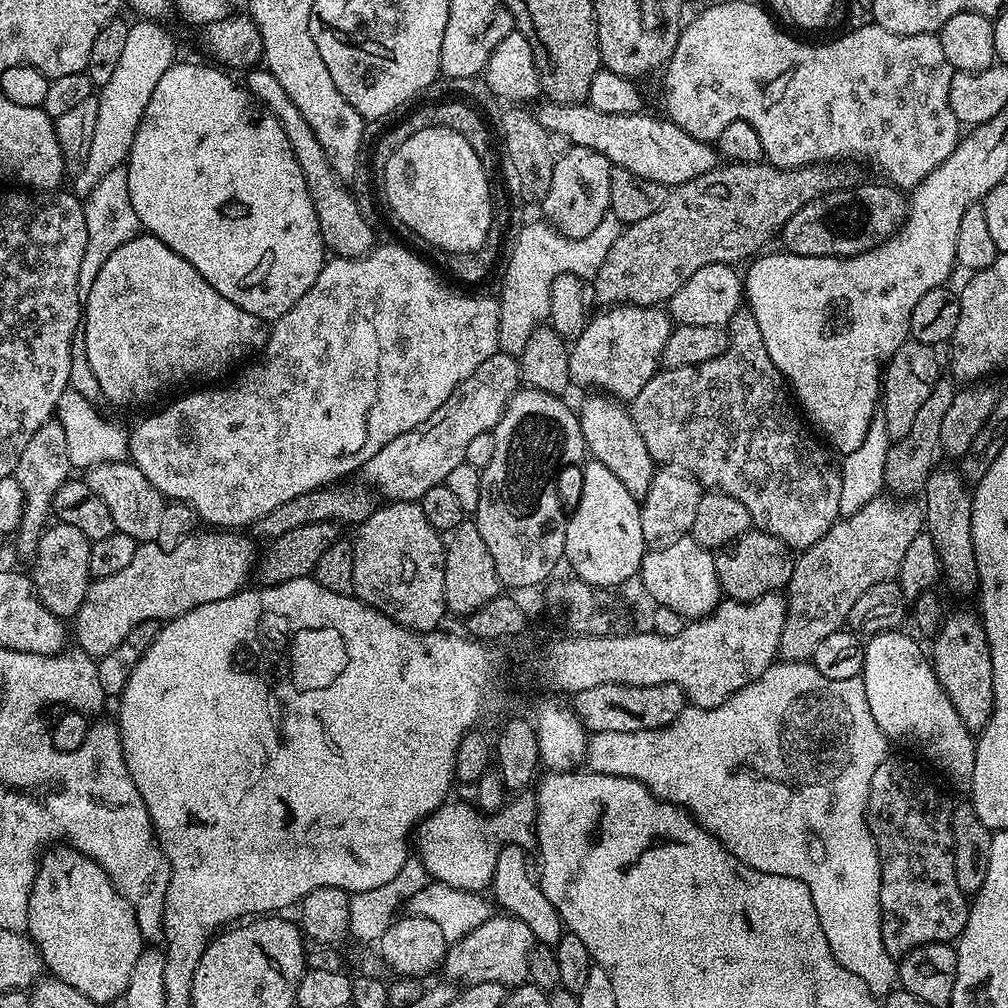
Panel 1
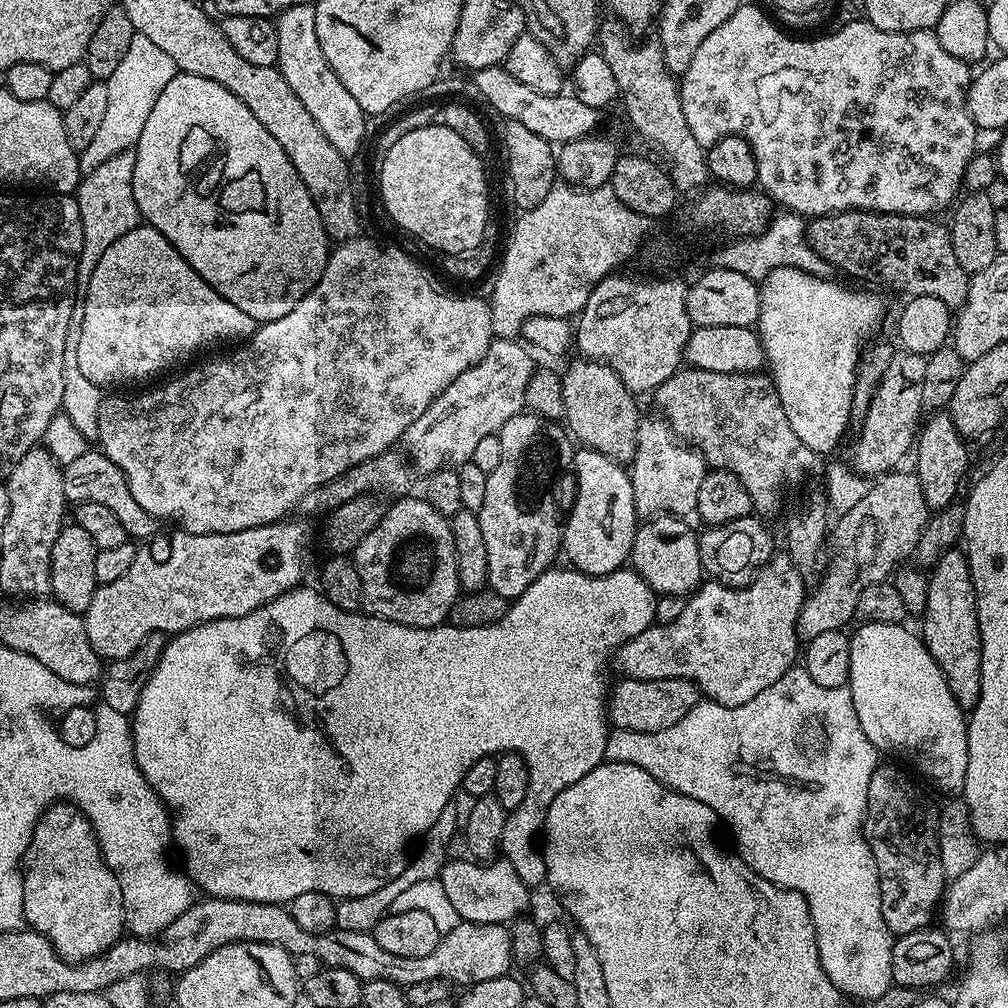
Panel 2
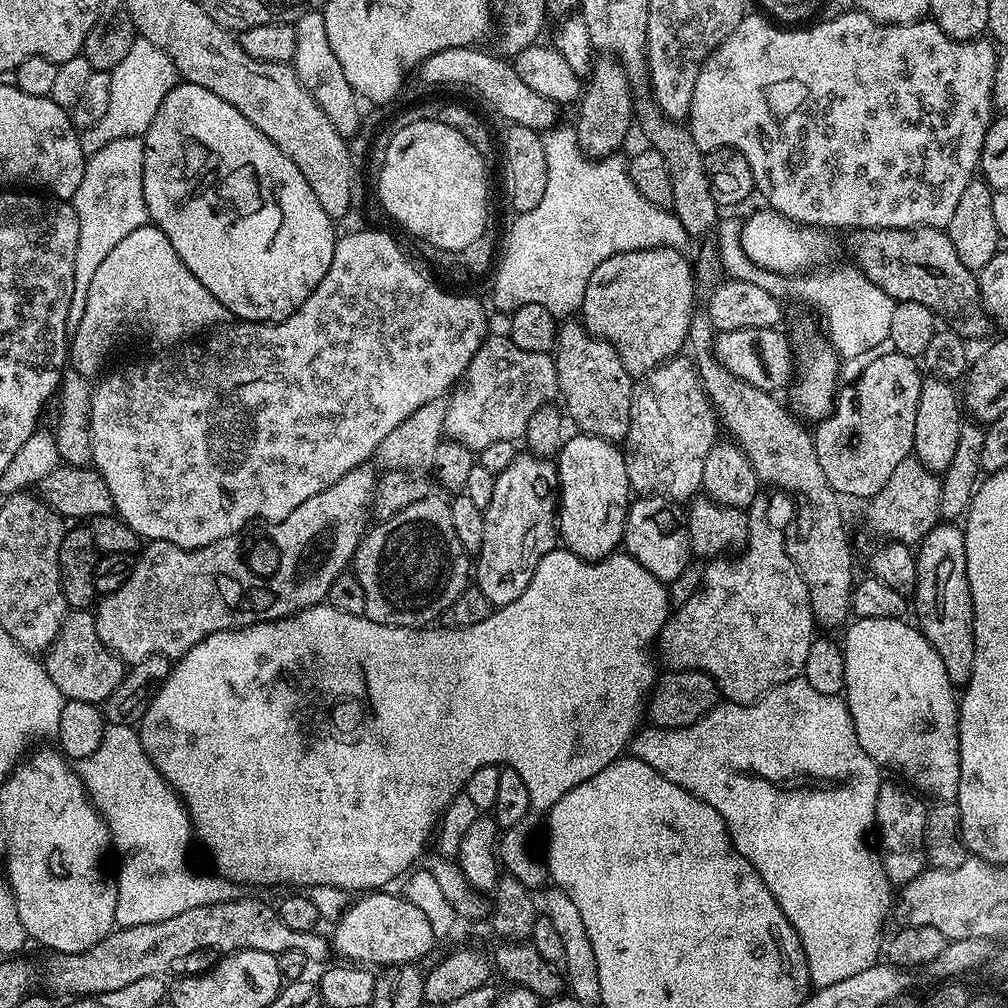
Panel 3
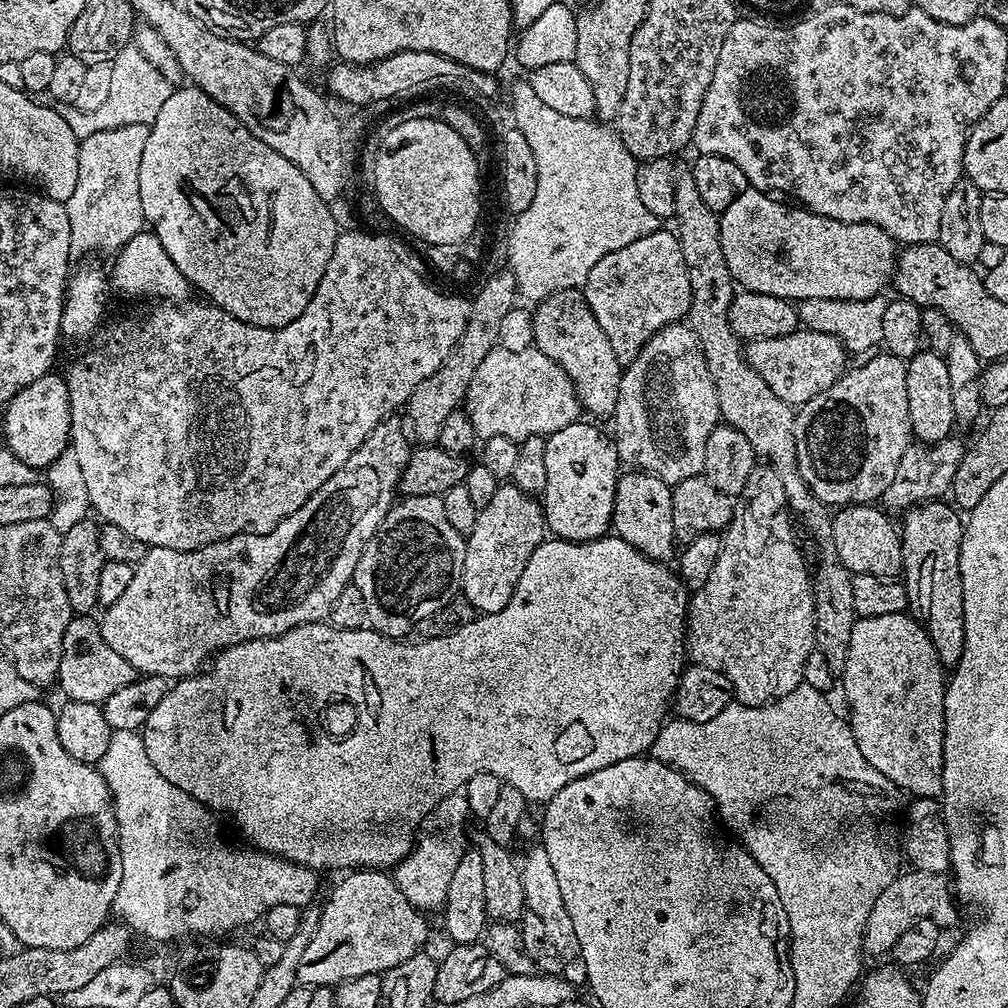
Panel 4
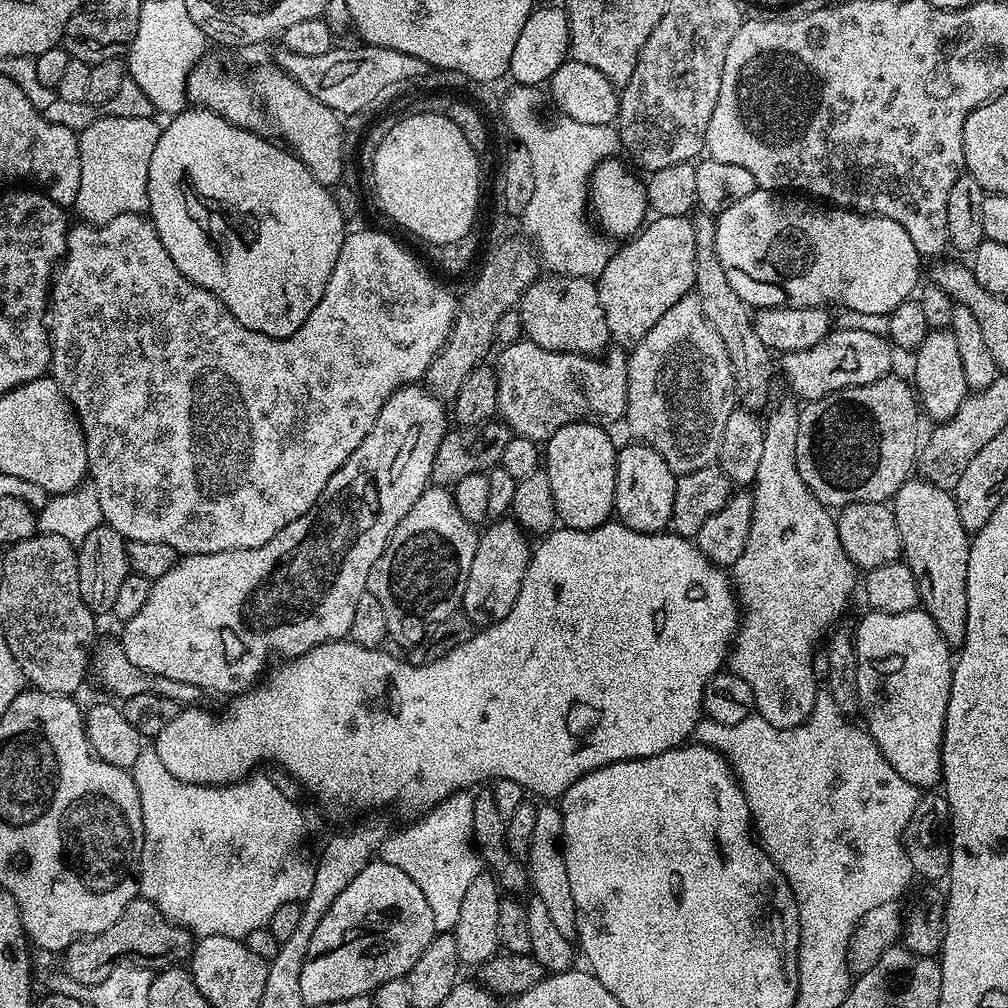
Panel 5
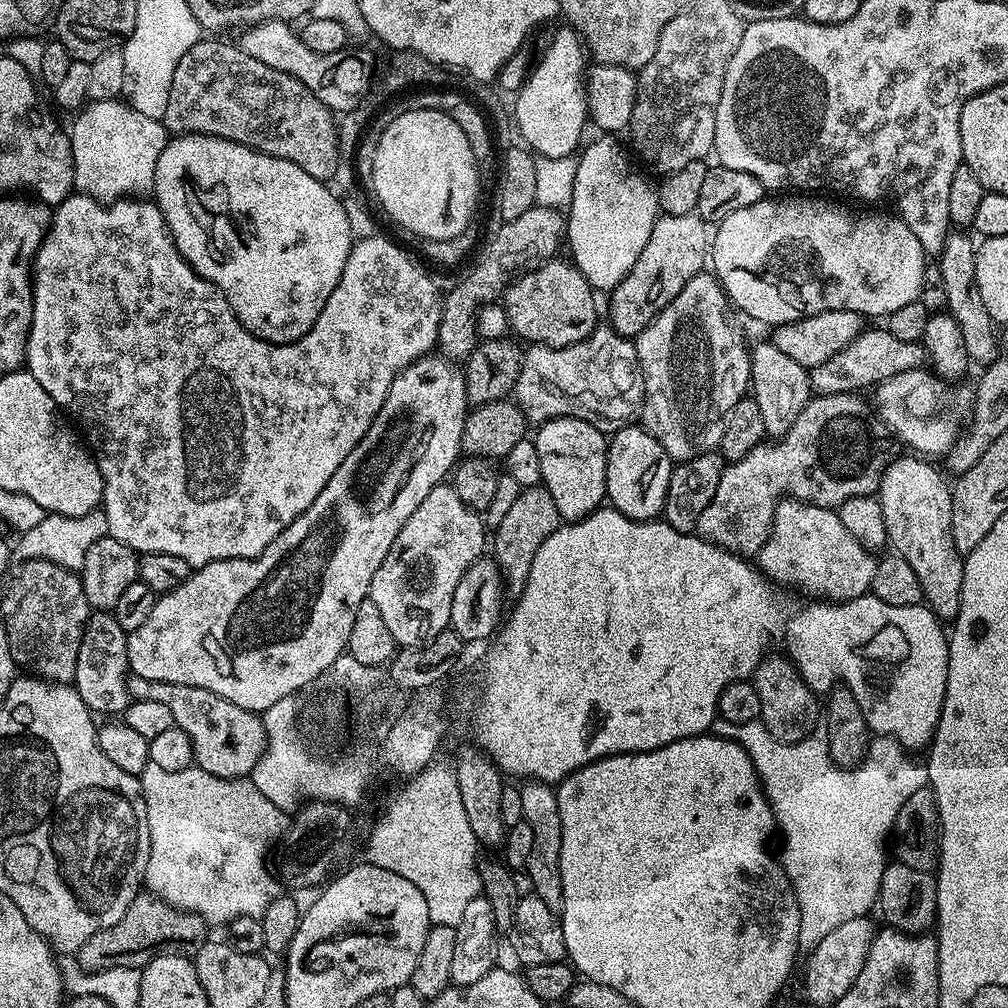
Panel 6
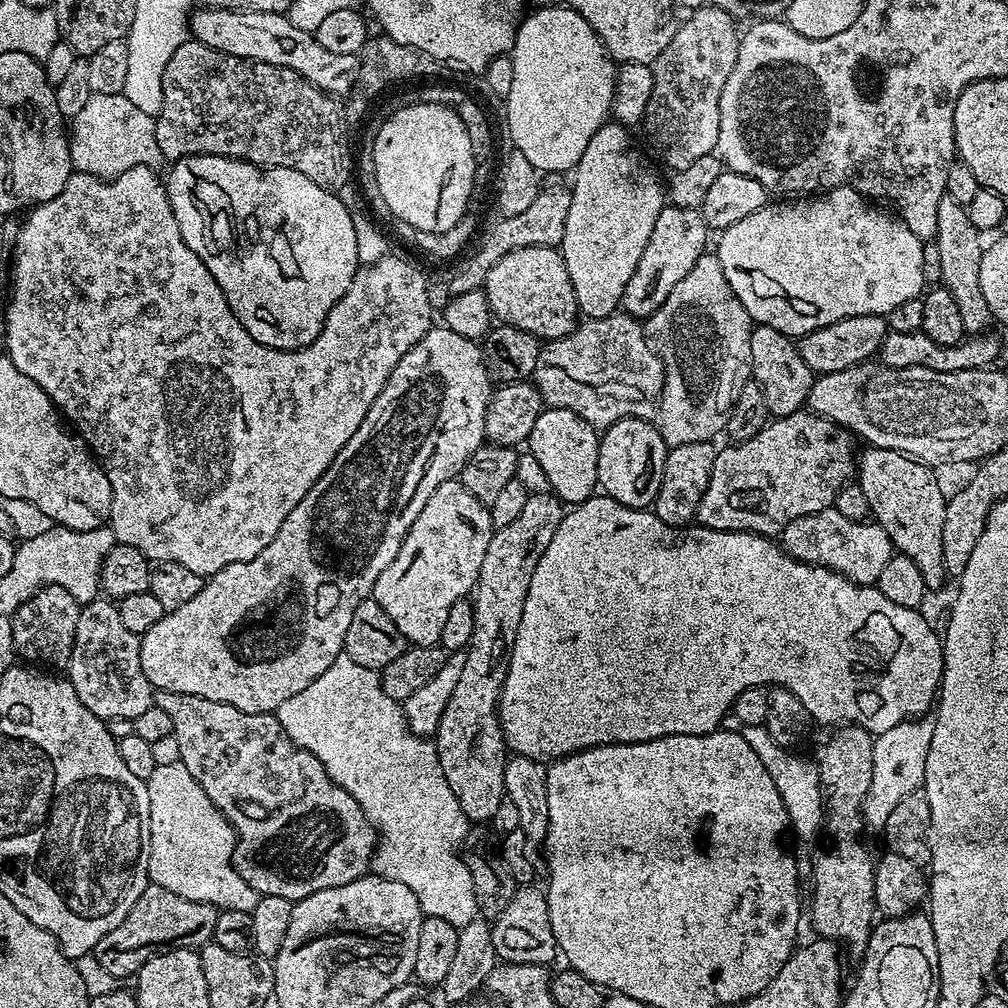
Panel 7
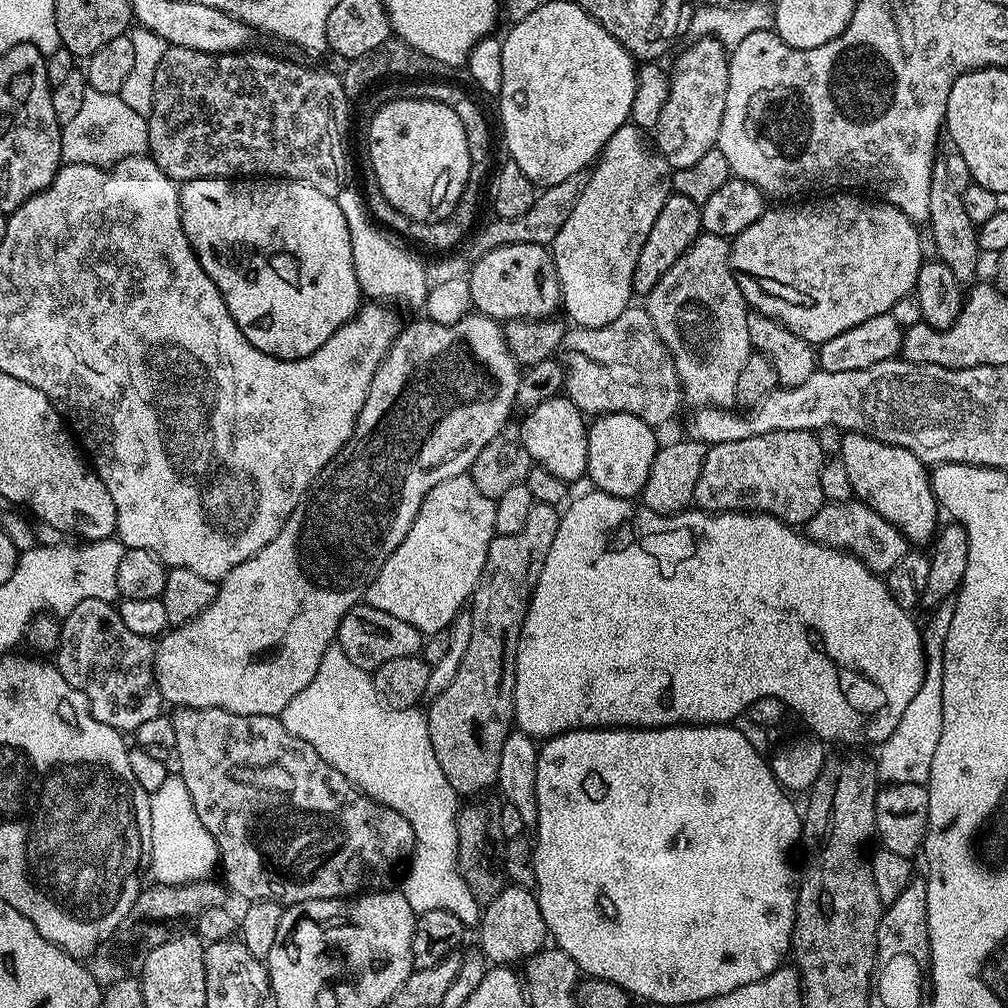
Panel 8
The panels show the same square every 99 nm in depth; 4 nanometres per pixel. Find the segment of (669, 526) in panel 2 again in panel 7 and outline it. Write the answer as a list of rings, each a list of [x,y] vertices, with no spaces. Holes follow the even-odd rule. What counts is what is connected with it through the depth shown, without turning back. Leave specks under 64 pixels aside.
[[[627,416],[603,429],[598,446],[596,479],[603,495],[622,502],[627,508],[651,509],[662,482],[662,466],[666,466],[668,449],[659,427],[647,420],[639,420],[637,416]]]

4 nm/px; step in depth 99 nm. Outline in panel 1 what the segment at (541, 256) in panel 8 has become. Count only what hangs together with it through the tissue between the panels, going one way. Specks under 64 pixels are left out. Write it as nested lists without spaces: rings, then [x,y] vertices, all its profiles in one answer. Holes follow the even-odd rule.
[[[588,394],[578,407],[582,438],[591,459],[602,462],[606,470],[617,476],[618,482],[630,490],[630,494],[642,498],[650,490],[650,482],[656,477],[658,465],[653,460],[638,426],[634,426],[631,411],[621,401],[607,394]]]

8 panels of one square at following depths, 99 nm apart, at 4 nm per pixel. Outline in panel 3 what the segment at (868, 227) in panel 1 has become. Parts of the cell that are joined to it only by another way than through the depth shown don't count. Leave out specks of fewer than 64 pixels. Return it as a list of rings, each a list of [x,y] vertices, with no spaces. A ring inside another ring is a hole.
[[[858,228],[847,233],[848,236],[848,252],[852,255],[851,263],[859,268],[862,274],[866,274],[866,278],[870,278],[870,282],[874,282],[874,286],[878,286],[878,290],[886,290],[886,294],[890,294],[890,298],[894,298],[897,302],[905,300],[906,302],[922,302],[922,306],[926,306],[949,329],[956,332],[965,342],[972,342],[979,336],[984,336],[990,329],[990,321],[988,319],[988,311],[984,308],[984,304],[980,301],[980,281],[977,273],[972,272],[966,266],[962,266],[962,261],[958,259],[958,254],[954,251],[954,242],[950,242],[947,231],[943,228]]]

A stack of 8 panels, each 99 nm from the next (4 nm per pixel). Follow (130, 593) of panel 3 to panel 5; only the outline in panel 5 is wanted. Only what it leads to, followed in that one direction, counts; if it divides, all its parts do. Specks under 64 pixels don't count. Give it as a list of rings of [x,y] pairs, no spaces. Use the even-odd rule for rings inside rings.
[[[419,383],[408,384],[404,388],[399,388],[394,394],[390,394],[370,434],[362,438],[358,450],[354,450],[354,454],[346,458],[346,462],[330,478],[330,482],[326,482],[326,490],[322,490],[318,502],[309,512],[290,522],[290,526],[278,530],[278,534],[274,534],[274,538],[270,538],[270,542],[262,546],[250,550],[222,550],[218,554],[180,556],[176,565],[166,570],[162,578],[151,581],[152,589],[142,605],[142,610],[123,625],[124,633],[118,640],[119,647],[124,649],[126,658],[130,658],[130,662],[134,662],[134,666],[138,666],[144,672],[162,674],[162,678],[174,678],[174,682],[190,682],[190,686],[198,686],[205,693],[221,692],[222,695],[228,696],[227,698],[235,698],[241,692],[249,691],[265,675],[269,667],[268,659],[275,652],[280,655],[280,658],[291,658],[306,654],[314,646],[327,644],[330,640],[345,639],[350,630],[350,622],[354,619],[354,606],[358,606],[358,598],[362,598],[362,594],[368,591],[370,570],[374,562],[378,562],[382,550],[388,545],[388,540],[392,537],[392,531],[398,526],[398,522],[402,522],[402,518],[412,509],[414,502],[418,502],[424,489],[429,487],[434,454],[438,454],[438,446],[442,446],[442,438],[449,430],[450,416],[445,405],[440,397],[432,395],[427,387]]]

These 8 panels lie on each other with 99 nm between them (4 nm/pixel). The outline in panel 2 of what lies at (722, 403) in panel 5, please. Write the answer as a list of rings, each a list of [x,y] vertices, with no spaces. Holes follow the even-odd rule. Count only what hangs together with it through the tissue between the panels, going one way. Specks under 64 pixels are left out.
[[[656,414],[649,420],[648,417],[641,419],[636,453],[630,465],[637,517],[651,518],[667,514],[684,518],[695,513],[698,490],[702,486],[705,471],[702,453],[681,442],[667,420]]]

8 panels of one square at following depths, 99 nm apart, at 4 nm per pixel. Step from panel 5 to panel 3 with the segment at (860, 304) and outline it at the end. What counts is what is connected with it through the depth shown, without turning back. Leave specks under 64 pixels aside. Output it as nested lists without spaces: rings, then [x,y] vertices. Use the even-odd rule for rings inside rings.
[[[767,206],[761,208],[761,212],[754,213],[748,221],[744,220],[740,229],[742,250],[746,250],[750,262],[771,272],[785,274],[804,274],[823,265],[820,263],[828,256],[828,244],[824,241],[823,231],[794,222]]]

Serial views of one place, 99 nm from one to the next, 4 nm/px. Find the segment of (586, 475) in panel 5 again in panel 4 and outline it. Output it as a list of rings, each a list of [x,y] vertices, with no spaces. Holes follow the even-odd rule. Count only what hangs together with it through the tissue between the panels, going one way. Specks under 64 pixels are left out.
[[[584,423],[571,424],[547,437],[544,459],[548,471],[546,519],[549,529],[559,539],[577,542],[609,535],[616,510],[616,487],[622,475],[622,453],[616,449],[615,439],[602,429]]]

